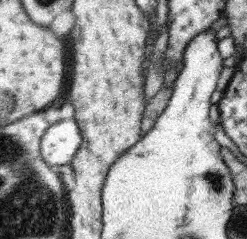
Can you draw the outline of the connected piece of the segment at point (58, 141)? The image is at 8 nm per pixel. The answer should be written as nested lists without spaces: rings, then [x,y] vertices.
[[[72,118],[54,123],[42,138],[42,153],[52,167],[72,165],[78,156],[84,136],[77,121]]]

